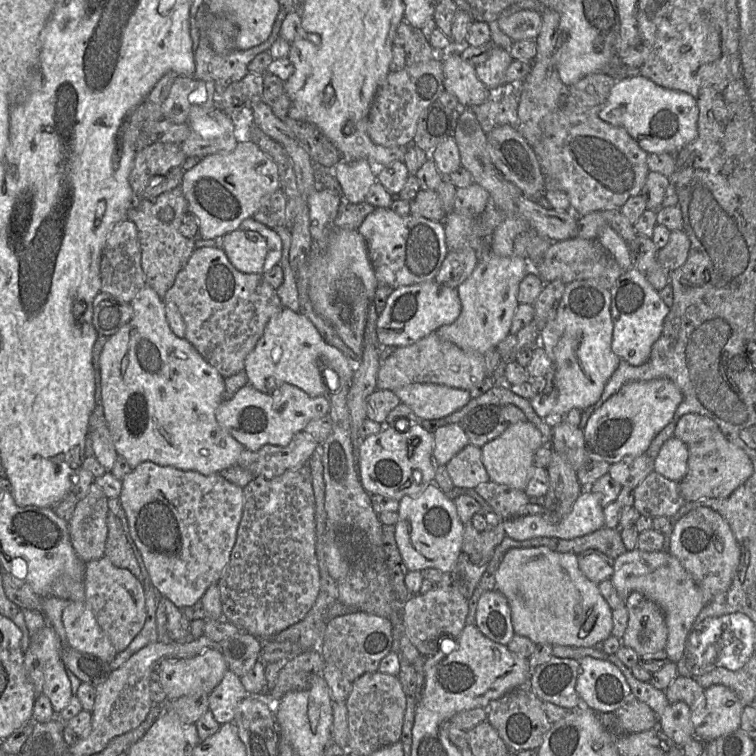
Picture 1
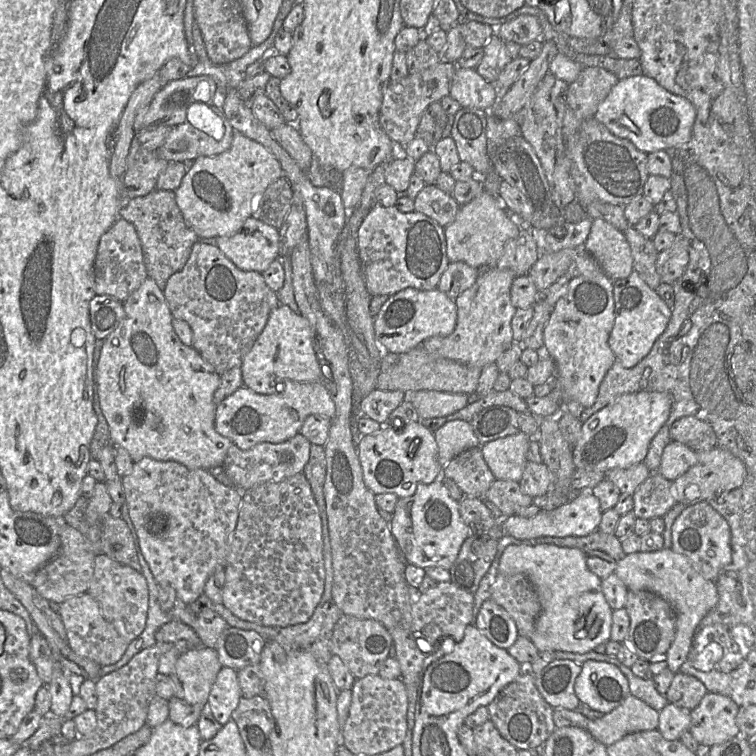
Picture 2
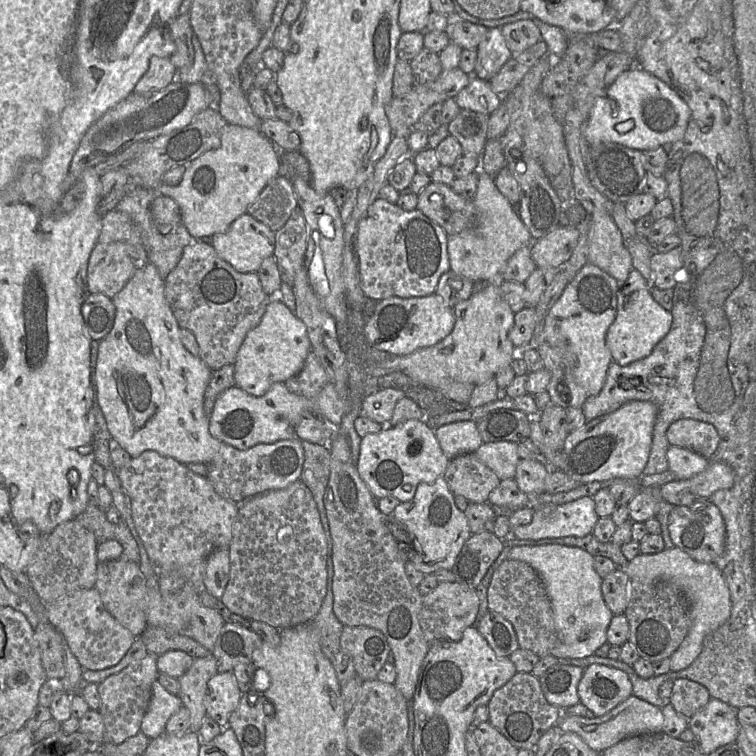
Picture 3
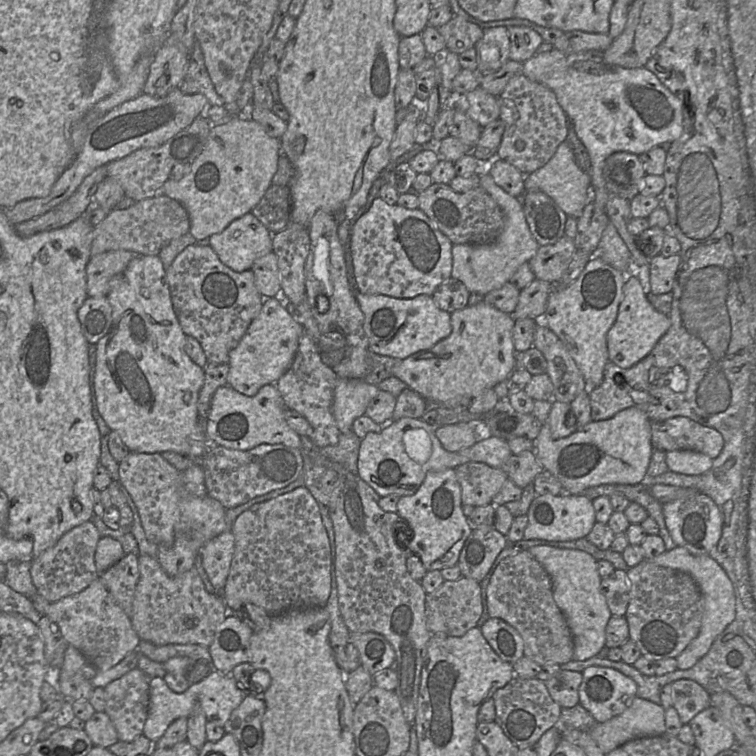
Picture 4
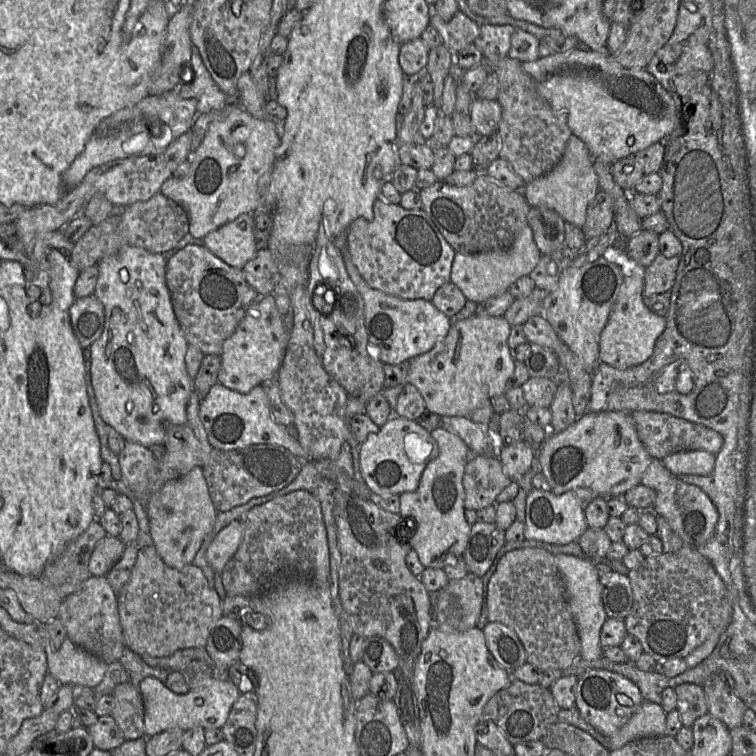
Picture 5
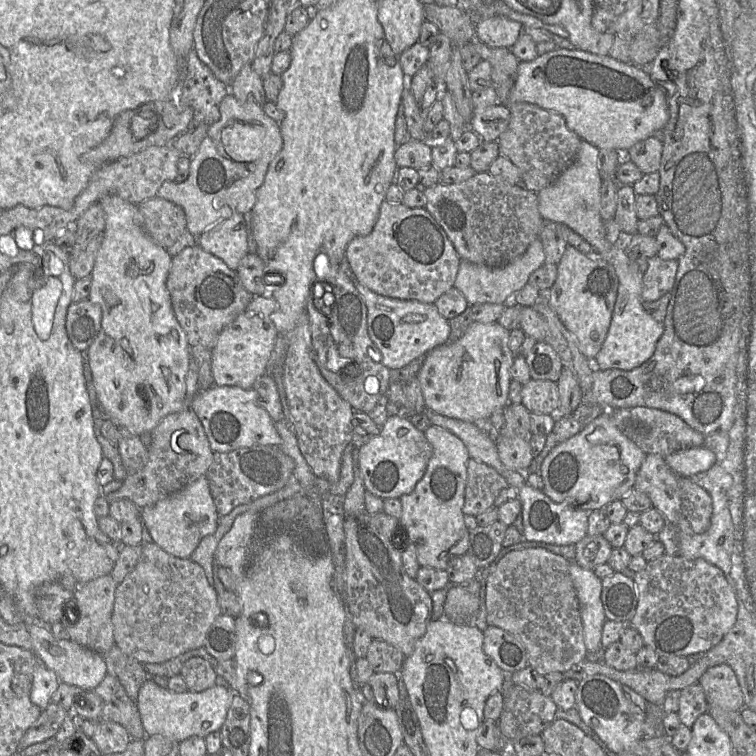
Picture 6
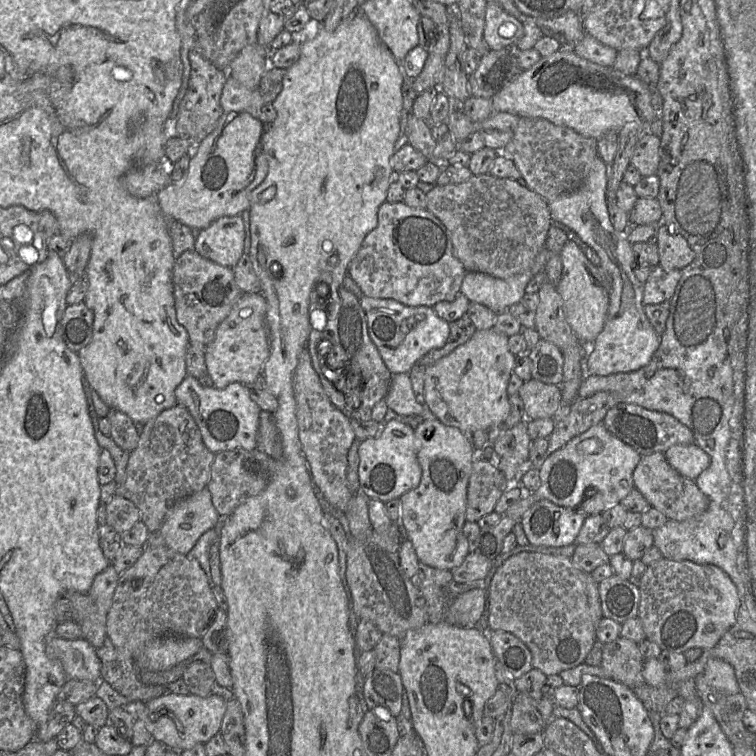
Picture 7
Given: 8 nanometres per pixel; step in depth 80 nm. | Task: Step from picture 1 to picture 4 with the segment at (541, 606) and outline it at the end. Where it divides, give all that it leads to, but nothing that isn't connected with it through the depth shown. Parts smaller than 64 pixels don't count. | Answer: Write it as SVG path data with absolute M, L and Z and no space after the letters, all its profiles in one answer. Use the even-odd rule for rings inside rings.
M533 546L527 549L544 567L553 584L553 597L564 614L574 642L572 660L585 661L596 657L605 646L606 626L612 614L601 591L597 560L589 553L553 546Z

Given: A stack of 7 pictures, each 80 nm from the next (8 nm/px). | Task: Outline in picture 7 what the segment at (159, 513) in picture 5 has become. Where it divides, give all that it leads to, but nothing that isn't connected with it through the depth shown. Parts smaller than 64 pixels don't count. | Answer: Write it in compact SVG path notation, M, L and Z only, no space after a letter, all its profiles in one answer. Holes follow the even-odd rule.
M205 487L176 502L167 513L159 533L166 547L187 555L199 538L215 527L218 519L209 489Z

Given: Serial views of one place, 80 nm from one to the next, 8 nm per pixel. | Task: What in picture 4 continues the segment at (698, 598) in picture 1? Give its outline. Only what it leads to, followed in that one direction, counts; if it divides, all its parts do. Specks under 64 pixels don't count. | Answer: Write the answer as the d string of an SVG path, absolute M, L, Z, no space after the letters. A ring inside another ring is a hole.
M676 546L648 560L659 566L690 574L702 592L704 611L700 631L697 637L676 657L678 670L689 669L708 653L716 638L734 621L736 597L733 584L724 569L710 555L695 555L683 546Z

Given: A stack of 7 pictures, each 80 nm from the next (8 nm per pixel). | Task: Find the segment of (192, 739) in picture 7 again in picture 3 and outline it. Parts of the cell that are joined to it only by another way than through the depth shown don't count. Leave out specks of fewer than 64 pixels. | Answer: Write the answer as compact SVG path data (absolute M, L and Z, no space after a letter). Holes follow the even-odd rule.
M217 672L208 681L205 696L206 715L222 728L228 726L229 717L238 707L241 695L233 672ZM158 680L153 683L153 694L141 725L141 732L154 739L166 732L170 717L183 705L178 695L169 693Z

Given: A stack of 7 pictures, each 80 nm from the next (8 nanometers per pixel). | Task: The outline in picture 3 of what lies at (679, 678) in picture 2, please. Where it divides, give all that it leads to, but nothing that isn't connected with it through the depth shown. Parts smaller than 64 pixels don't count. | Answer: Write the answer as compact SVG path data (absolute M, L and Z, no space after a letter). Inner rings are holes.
M677 678L673 681L669 703L678 713L689 719L710 699L710 693L702 684L686 678Z

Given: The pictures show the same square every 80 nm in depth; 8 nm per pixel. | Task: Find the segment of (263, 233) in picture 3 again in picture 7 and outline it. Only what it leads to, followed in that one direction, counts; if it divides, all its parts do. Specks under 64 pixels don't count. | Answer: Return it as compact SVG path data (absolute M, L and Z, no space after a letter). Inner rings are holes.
M241 215L224 216L207 228L196 231L194 250L206 259L232 269L244 254L244 238L244 222Z

